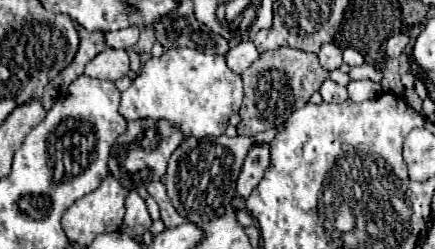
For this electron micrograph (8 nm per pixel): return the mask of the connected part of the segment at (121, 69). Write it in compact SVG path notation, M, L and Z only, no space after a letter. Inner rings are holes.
M106 49L86 65L84 73L88 77L116 81L116 79L124 77L128 71L130 71L128 53L122 49Z

